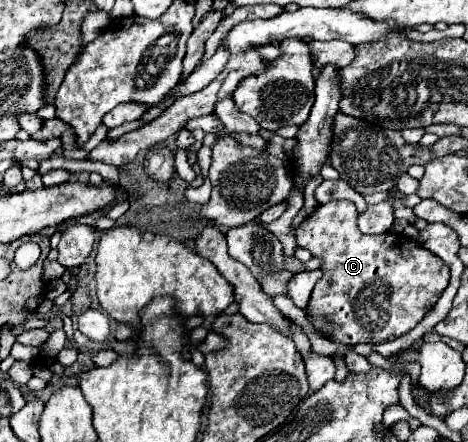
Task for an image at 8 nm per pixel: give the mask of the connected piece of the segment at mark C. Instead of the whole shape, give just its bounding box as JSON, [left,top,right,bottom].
[296,201,450,345]

